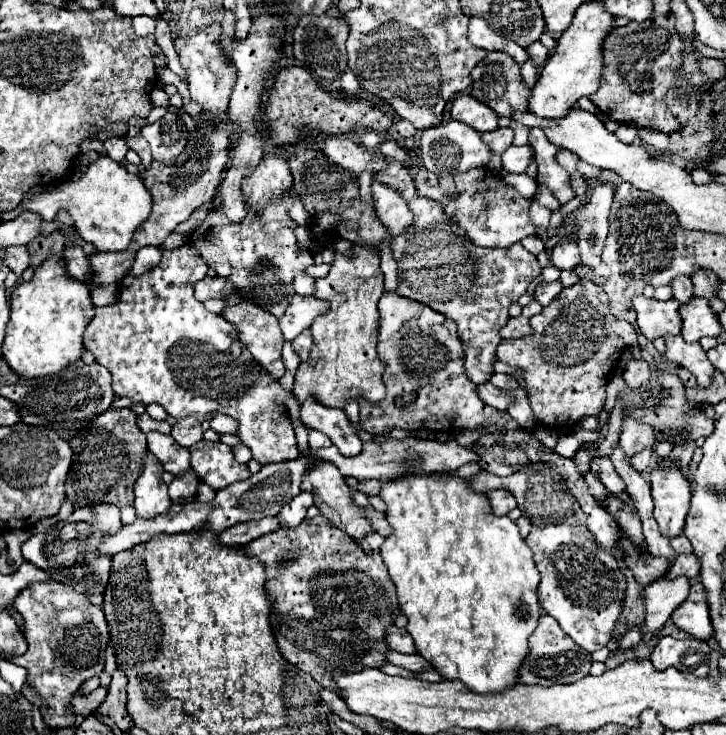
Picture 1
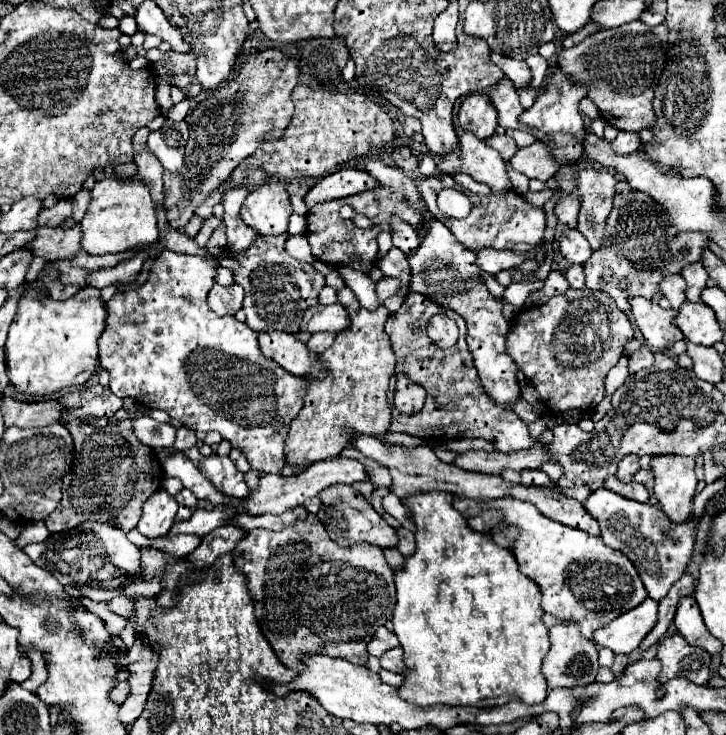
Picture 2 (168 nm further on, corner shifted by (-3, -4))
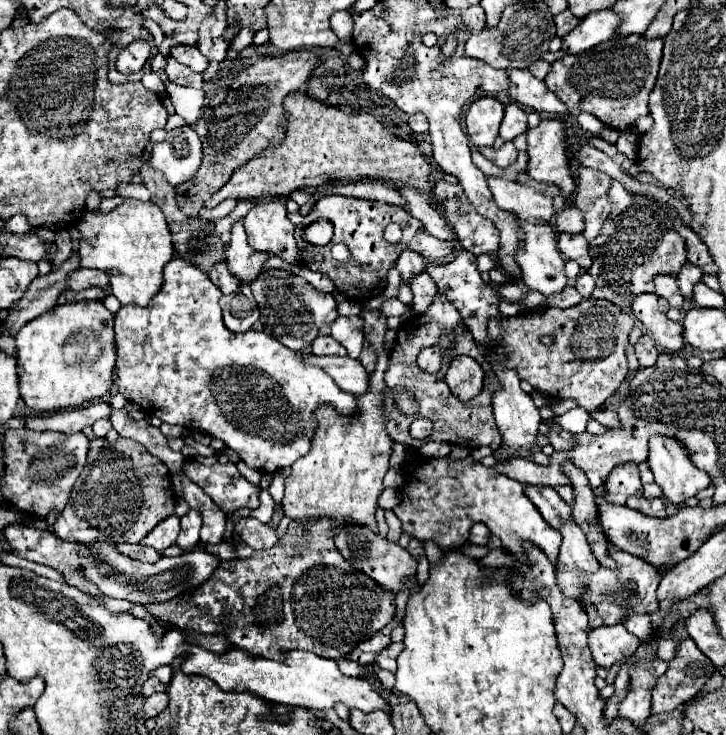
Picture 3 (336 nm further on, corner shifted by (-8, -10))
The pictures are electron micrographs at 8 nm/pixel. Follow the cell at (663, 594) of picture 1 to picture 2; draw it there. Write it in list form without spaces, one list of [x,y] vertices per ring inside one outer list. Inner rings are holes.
[[[647,598],[641,606],[617,616],[613,622],[599,628],[593,634],[593,640],[597,646],[611,648],[615,654],[629,654],[641,644],[655,622],[657,602]]]

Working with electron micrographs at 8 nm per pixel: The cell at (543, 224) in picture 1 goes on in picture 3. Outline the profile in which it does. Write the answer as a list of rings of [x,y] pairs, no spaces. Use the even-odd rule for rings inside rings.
[[[488,176],[488,186],[498,208],[514,212],[528,222],[550,222],[554,214],[550,196],[500,176]]]

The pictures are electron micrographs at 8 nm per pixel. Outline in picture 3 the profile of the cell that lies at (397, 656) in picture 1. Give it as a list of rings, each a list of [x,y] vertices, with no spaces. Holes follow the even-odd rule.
[[[392,642],[388,648],[384,648],[384,650],[378,654],[376,664],[378,664],[380,668],[384,668],[384,670],[396,672],[396,658],[398,658],[398,654],[400,654],[402,650],[404,650],[404,644],[402,644],[402,642],[400,642],[400,644]]]

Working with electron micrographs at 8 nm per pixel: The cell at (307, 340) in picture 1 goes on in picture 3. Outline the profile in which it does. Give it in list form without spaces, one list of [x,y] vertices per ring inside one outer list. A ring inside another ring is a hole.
[[[318,336],[318,338],[312,342],[310,352],[316,354],[316,356],[330,356],[330,354],[346,356],[346,348],[342,348],[342,344],[338,344],[332,336]]]

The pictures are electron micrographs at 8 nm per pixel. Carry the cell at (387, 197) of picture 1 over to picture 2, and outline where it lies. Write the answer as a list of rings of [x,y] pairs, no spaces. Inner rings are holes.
[[[391,222],[391,226],[393,226],[393,244],[395,244],[395,248],[399,248],[405,256],[413,254],[421,244],[419,234],[407,222]]]

